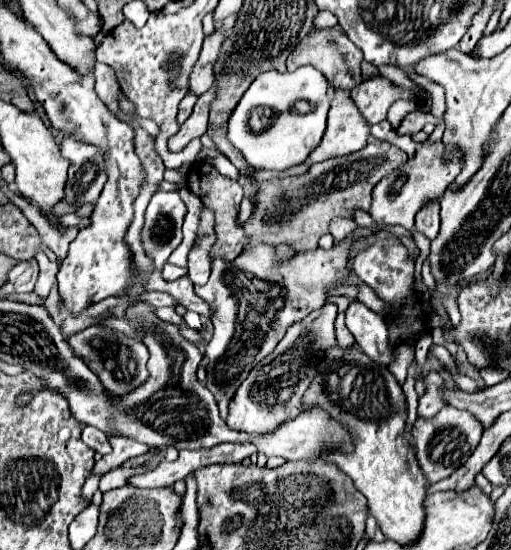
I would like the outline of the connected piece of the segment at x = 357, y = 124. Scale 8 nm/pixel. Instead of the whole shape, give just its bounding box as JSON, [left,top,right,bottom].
[308,90,370,162]

